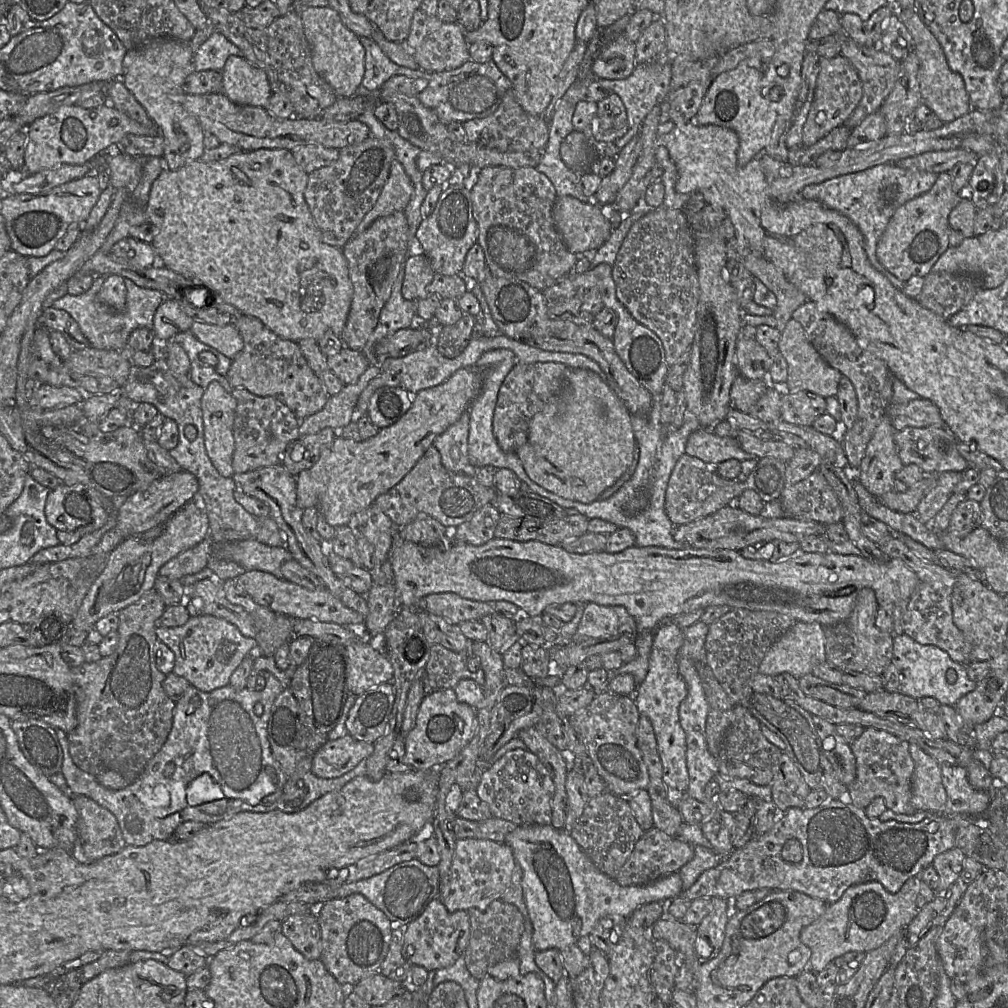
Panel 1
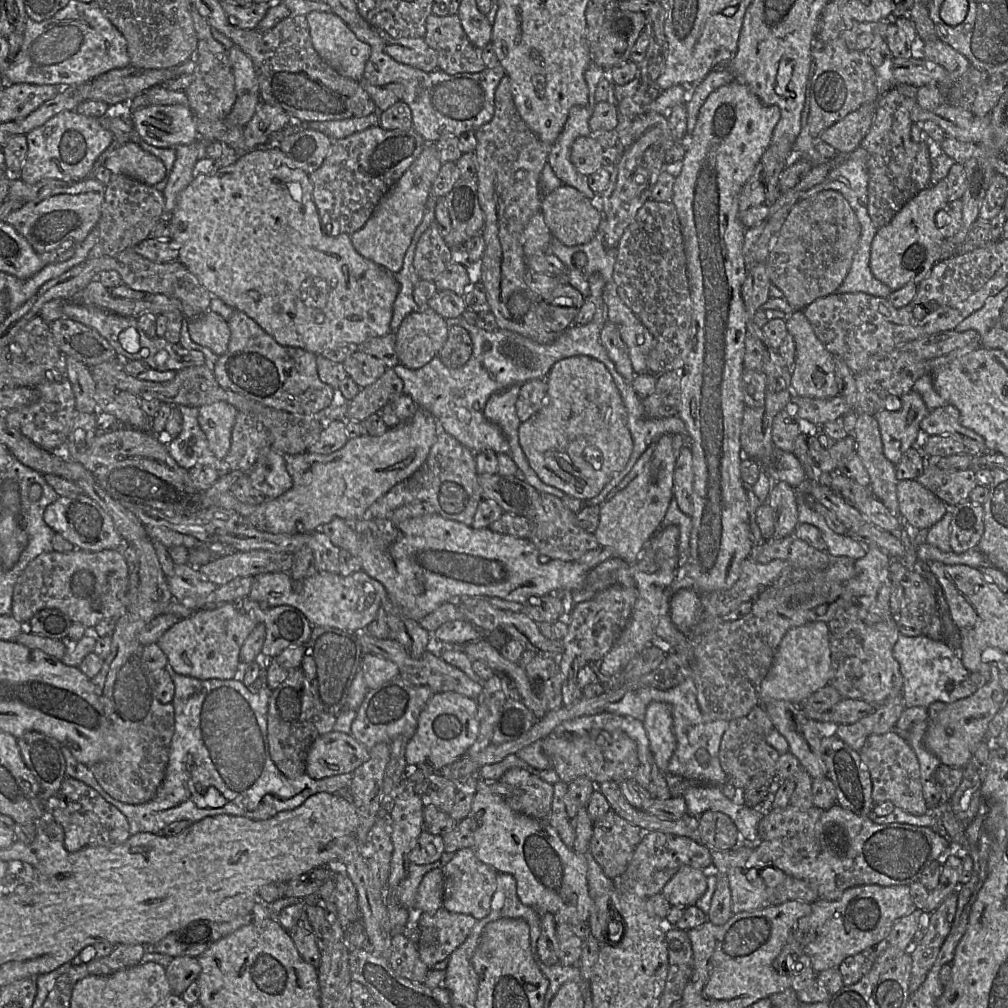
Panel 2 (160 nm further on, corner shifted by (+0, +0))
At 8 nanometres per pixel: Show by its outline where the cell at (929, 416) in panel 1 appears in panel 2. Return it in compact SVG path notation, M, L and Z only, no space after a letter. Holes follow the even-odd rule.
M945 405L929 411L920 423L923 436L951 436L962 442L974 455L983 455L989 450L983 437L960 424L959 410L952 405Z

